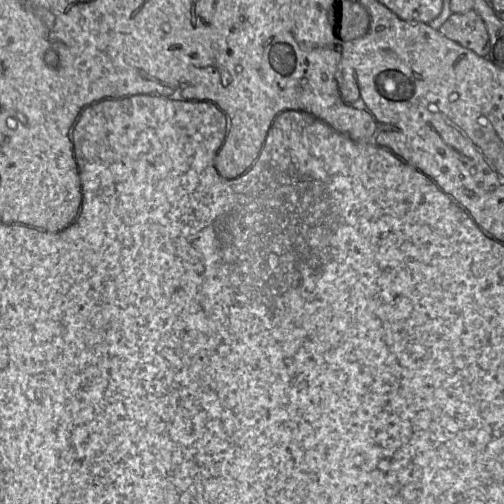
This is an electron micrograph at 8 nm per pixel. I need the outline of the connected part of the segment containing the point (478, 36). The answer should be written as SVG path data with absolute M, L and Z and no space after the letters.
M474 9L465 13L452 13L439 31L477 55L488 57L490 51L488 31L482 17Z

